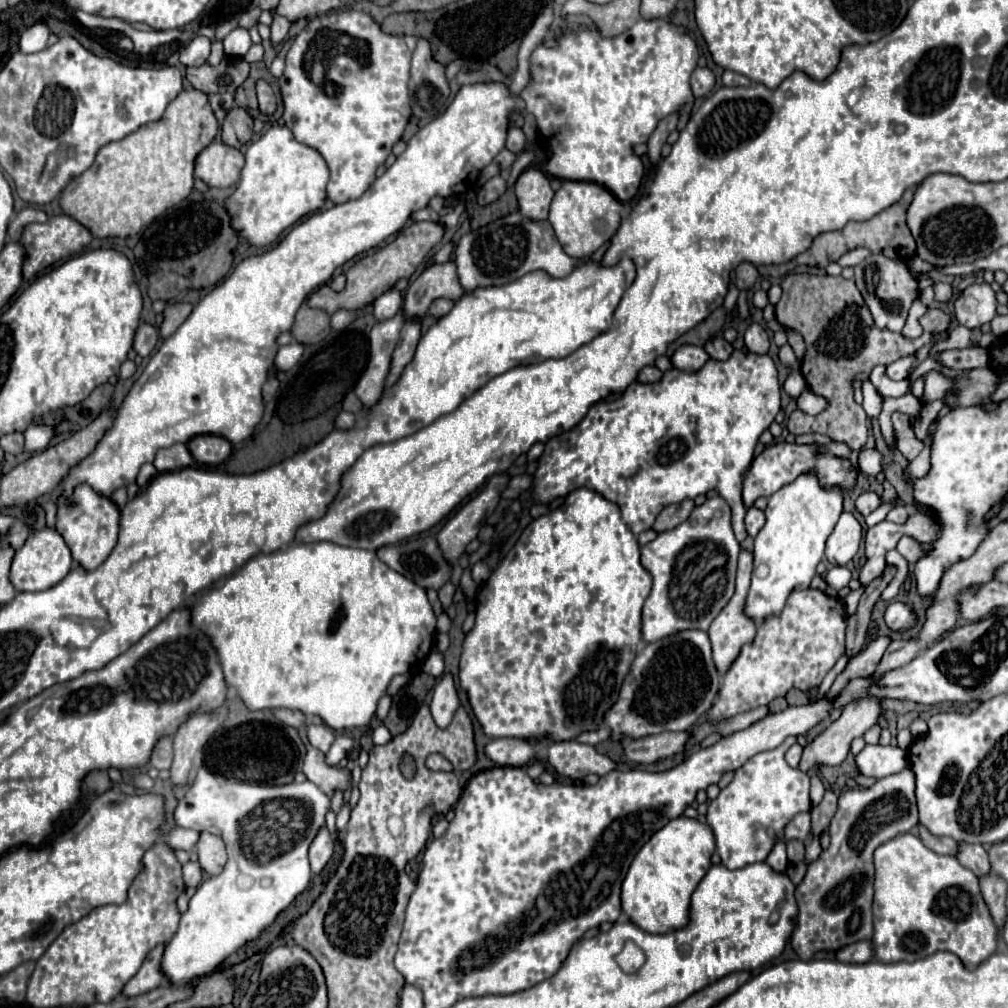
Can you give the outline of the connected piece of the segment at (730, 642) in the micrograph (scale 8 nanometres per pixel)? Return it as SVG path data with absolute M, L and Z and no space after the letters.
M743 548L739 552L739 570L737 570L737 588L735 588L735 594L729 600L729 604L721 610L721 614L709 626L709 638L711 638L711 646L713 646L713 662L715 662L717 670L719 670L719 674L727 672L727 668L737 658L741 646L747 644L747 642L751 642L755 638L755 632L757 632L757 624L749 616L743 614L743 602L745 602L745 596L747 596L747 590L749 590L751 572L753 572L753 554Z

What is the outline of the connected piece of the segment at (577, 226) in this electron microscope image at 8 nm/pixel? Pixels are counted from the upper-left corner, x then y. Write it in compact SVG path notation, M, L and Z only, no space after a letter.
M563 182L563 186L555 192L551 202L549 222L555 230L557 240L561 242L563 250L573 258L585 258L593 254L599 246L603 246L611 236L617 232L621 222L623 206L619 200L603 186L595 182Z

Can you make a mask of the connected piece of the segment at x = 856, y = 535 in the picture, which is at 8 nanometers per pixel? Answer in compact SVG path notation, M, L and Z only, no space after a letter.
M843 512L835 530L827 538L825 556L831 564L845 566L859 550L859 542L863 538L863 530L859 520L851 512Z

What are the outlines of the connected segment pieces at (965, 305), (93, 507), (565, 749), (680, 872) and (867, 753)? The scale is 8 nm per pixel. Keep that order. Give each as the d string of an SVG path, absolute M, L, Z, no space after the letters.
M971 284L965 288L957 300L955 300L955 316L961 326L967 326L969 330L977 332L983 324L991 322L997 308L995 292L991 286L985 284Z
M83 484L73 492L75 506L67 508L63 506L63 498L59 498L57 504L57 532L63 536L67 546L71 548L73 560L85 566L87 570L97 568L113 550L117 542L117 530L119 530L119 510L117 506L105 498L99 496L91 486Z
M553 742L549 746L549 764L561 774L573 780L585 778L587 774L605 776L617 764L609 758L599 754L593 746L581 742Z
M687 816L673 818L657 830L633 858L621 888L621 908L629 920L649 934L665 934L687 924L689 900L711 866L715 838L707 824Z
M865 746L859 756L855 756L855 764L861 774L873 778L885 778L907 768L907 750L899 746Z

